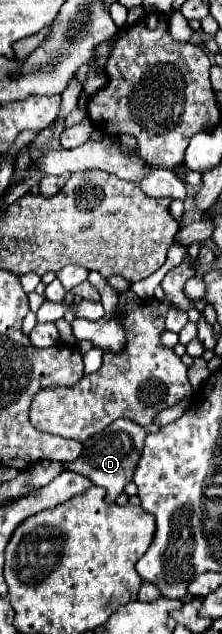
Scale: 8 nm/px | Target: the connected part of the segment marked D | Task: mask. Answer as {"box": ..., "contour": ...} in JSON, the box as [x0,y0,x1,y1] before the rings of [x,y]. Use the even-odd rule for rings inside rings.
{"box":[67,419,147,503],"contour":[[[117,419],[115,423],[111,423],[107,429],[103,429],[101,433],[89,437],[85,441],[83,453],[77,457],[77,461],[69,463],[67,469],[69,471],[77,471],[85,477],[89,477],[95,485],[107,489],[107,503],[113,503],[125,489],[125,485],[133,479],[135,473],[135,465],[139,463],[141,451],[143,451],[143,441],[147,437],[145,427],[135,425],[129,419]]]}

